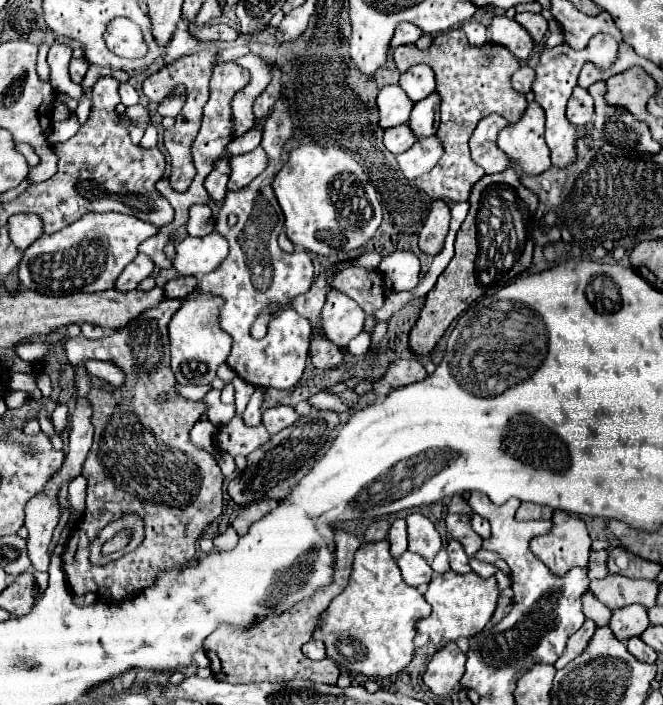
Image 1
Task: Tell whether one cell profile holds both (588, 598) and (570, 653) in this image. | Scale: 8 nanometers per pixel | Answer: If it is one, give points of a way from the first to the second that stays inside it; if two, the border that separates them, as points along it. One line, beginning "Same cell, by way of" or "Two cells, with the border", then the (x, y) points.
Two cells, with the border (586, 619), (594, 621), (596, 628)

